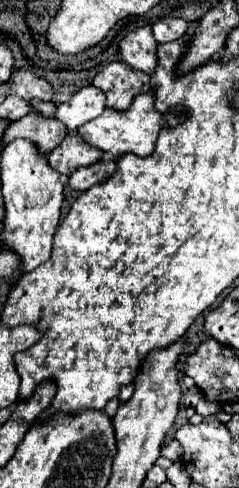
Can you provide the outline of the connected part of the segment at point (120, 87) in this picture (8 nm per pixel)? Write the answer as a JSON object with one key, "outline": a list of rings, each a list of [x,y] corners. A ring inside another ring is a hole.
{"outline":[[[112,62],[102,72],[96,74],[92,84],[104,90],[108,102],[106,106],[116,110],[126,110],[134,96],[150,90],[150,74],[136,72],[124,62]]]}

